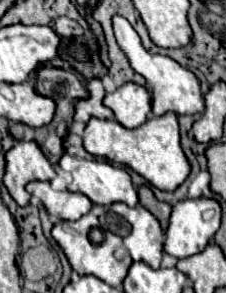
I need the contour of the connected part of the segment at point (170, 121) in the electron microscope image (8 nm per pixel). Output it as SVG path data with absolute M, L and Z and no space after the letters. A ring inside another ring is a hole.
M165 113L161 117L153 117L145 121L137 129L125 129L121 123L113 119L91 119L85 127L85 149L91 155L105 157L107 161L125 165L137 171L143 179L147 179L153 187L161 191L177 189L189 175L189 161L179 145L179 125L175 113Z

